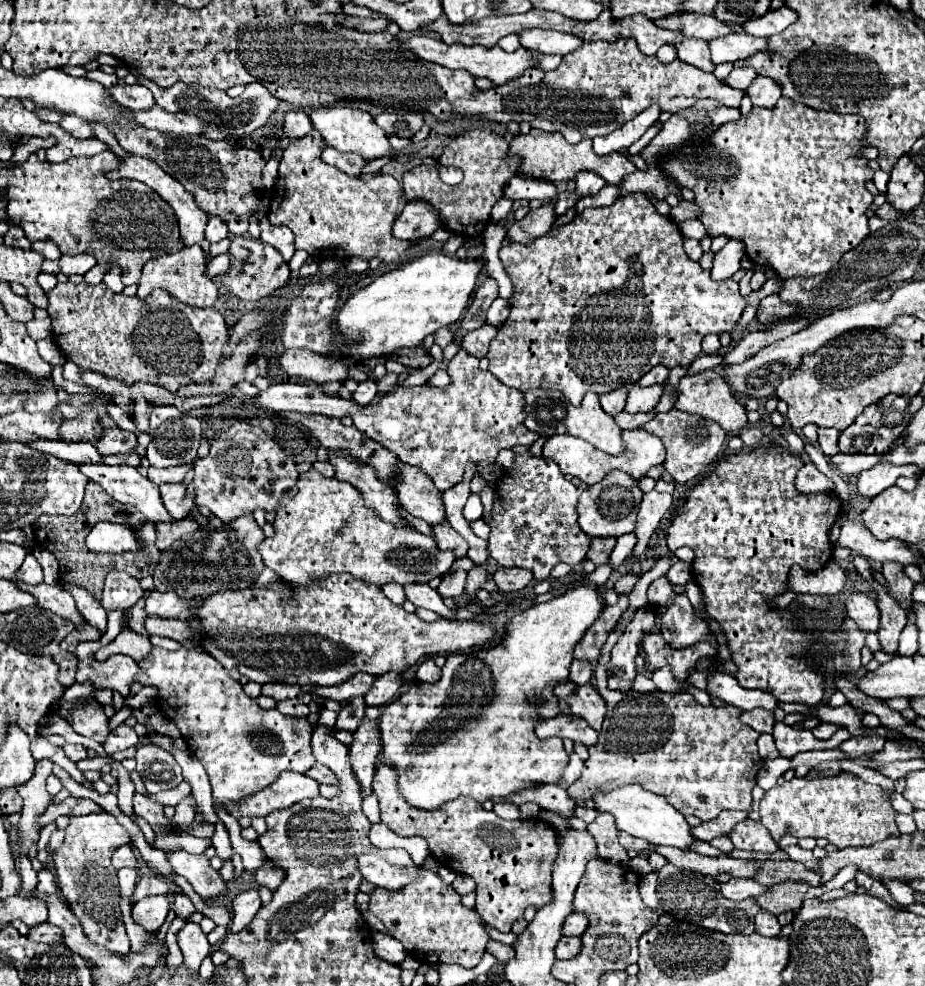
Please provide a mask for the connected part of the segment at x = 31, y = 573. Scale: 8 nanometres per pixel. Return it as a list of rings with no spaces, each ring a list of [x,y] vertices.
[[[32,553],[26,555],[22,567],[18,569],[18,575],[16,575],[16,583],[18,585],[38,585],[42,583],[42,567],[38,565],[38,561],[34,559]]]

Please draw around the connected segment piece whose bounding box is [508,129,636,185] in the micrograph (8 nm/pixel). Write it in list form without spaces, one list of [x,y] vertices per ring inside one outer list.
[[[530,129],[528,135],[514,135],[512,141],[508,143],[508,149],[510,149],[510,155],[518,155],[522,159],[522,163],[518,167],[520,175],[532,177],[532,179],[544,179],[550,183],[572,181],[578,173],[590,171],[590,173],[598,173],[606,183],[618,185],[624,175],[628,175],[636,169],[636,165],[622,153],[610,153],[604,157],[596,155],[592,151],[590,139],[584,139],[580,143],[572,145],[560,133],[548,133],[542,129]]]

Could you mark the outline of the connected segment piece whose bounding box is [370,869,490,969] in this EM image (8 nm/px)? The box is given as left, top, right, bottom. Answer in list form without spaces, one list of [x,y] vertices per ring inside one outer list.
[[[420,869],[418,881],[406,885],[402,891],[376,889],[370,895],[370,911],[386,925],[386,931],[390,935],[394,935],[404,945],[408,955],[412,955],[416,961],[428,963],[428,965],[434,965],[434,963],[458,963],[458,965],[468,967],[468,969],[476,967],[482,961],[482,955],[486,951],[486,941],[490,939],[488,933],[484,931],[476,911],[462,907],[460,895],[450,885],[442,883],[438,873],[426,871],[426,869]]]

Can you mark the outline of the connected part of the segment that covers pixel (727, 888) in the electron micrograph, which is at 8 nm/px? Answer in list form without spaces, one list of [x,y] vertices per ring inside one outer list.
[[[732,877],[730,881],[720,883],[720,893],[732,901],[744,901],[748,897],[762,895],[764,891],[766,891],[764,885],[760,885],[752,879],[744,879],[744,877]]]

